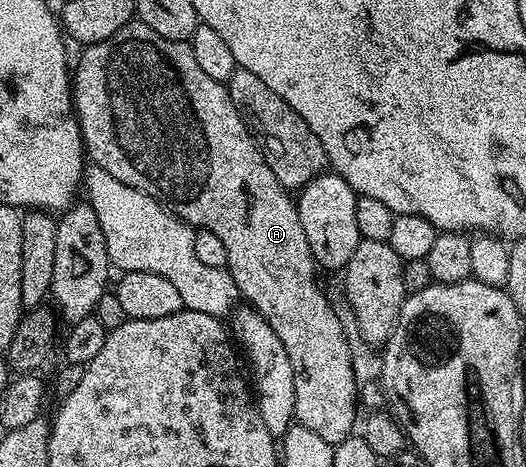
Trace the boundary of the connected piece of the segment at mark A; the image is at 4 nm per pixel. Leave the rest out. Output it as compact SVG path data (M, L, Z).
M138 21L125 24L120 31L113 33L113 37L105 41L86 44L80 51L83 52L79 55L79 64L76 67L74 64L73 67L73 110L79 121L79 132L83 135L83 146L90 162L94 166L105 169L105 173L113 173L117 181L146 195L154 195L172 215L182 219L184 223L194 225L196 228L204 227L217 233L217 237L221 237L225 249L229 249L226 270L230 271L240 296L263 315L265 321L269 321L273 333L277 333L277 337L281 337L281 345L285 345L285 353L295 370L295 419L298 426L317 433L317 437L332 445L348 438L356 430L357 383L355 387L355 363L351 360L351 347L347 344L343 323L339 320L338 313L331 308L326 293L319 288L319 283L315 280L317 264L311 255L309 241L305 241L305 229L301 229L301 217L296 200L280 185L277 177L273 177L273 169L265 165L265 157L259 152L255 138L248 131L245 121L239 115L239 110L233 105L226 86L213 81L213 77L208 77L202 71L201 65L197 65L197 57L193 57L190 42L169 41L158 33L153 33L149 25Z

